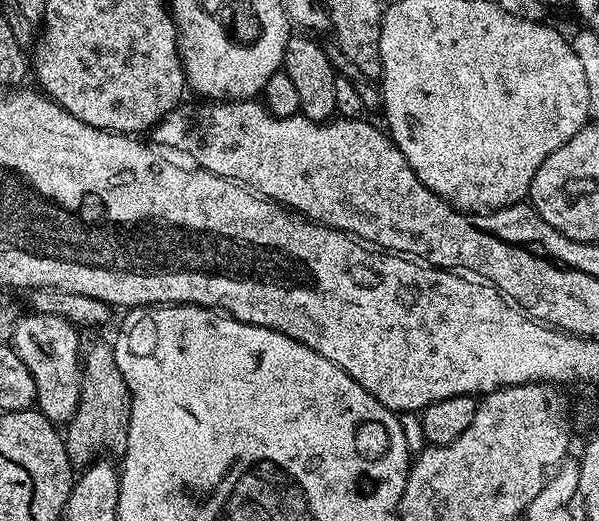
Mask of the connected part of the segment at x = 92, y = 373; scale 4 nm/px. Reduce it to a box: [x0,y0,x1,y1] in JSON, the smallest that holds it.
[65,343,131,469]

